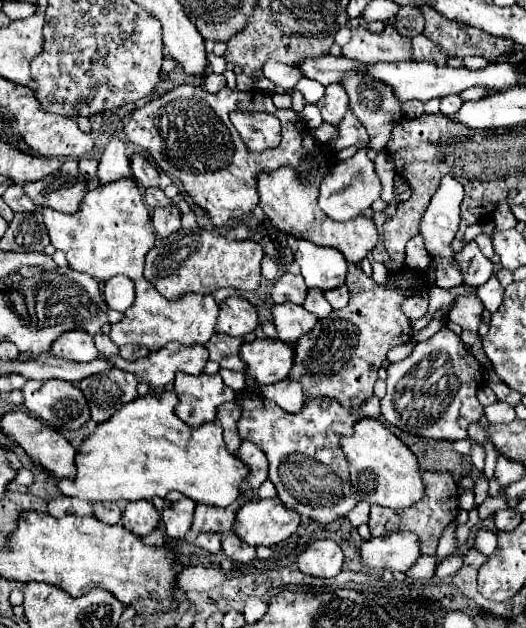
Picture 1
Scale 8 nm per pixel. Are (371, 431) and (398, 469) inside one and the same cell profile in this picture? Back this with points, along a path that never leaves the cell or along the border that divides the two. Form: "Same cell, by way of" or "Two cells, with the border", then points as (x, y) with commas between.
Same cell, by way of (383, 449)

